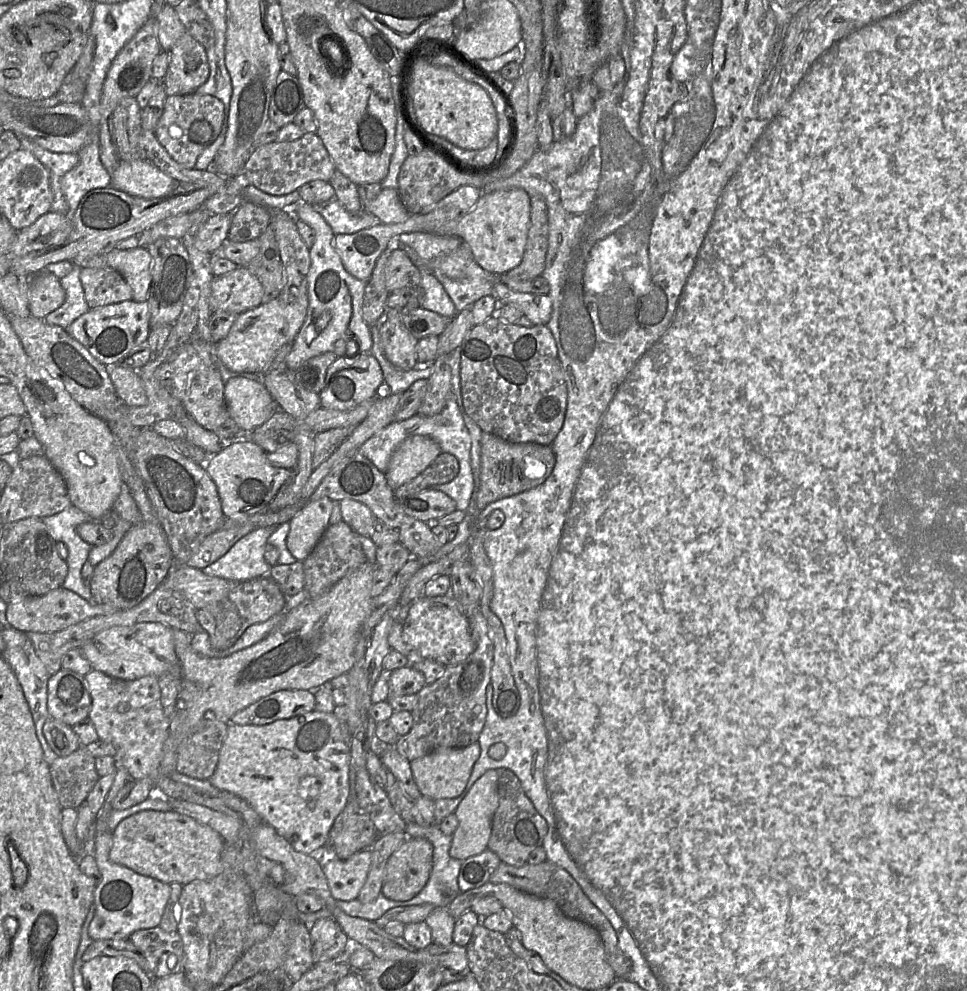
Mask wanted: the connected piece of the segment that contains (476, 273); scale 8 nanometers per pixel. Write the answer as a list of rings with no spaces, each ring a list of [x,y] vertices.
[[[477,262],[470,266],[470,276],[466,279],[452,279],[440,271],[433,271],[433,274],[443,285],[458,312],[471,308],[478,299],[492,295],[498,277],[484,270]]]

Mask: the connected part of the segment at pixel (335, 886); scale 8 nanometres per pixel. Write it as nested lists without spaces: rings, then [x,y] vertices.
[[[363,849],[347,859],[339,859],[328,854],[322,857],[322,869],[332,896],[337,901],[357,899],[366,881],[370,865],[370,849]]]

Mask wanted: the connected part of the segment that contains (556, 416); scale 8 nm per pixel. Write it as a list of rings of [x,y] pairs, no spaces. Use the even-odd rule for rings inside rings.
[[[496,315],[473,325],[461,344],[460,381],[465,411],[483,432],[512,443],[552,445],[563,426],[566,376],[546,325],[522,327]]]

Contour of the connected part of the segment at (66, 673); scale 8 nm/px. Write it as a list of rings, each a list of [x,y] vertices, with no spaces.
[[[60,669],[47,683],[49,718],[70,727],[88,717],[91,696],[84,676],[72,670]]]

